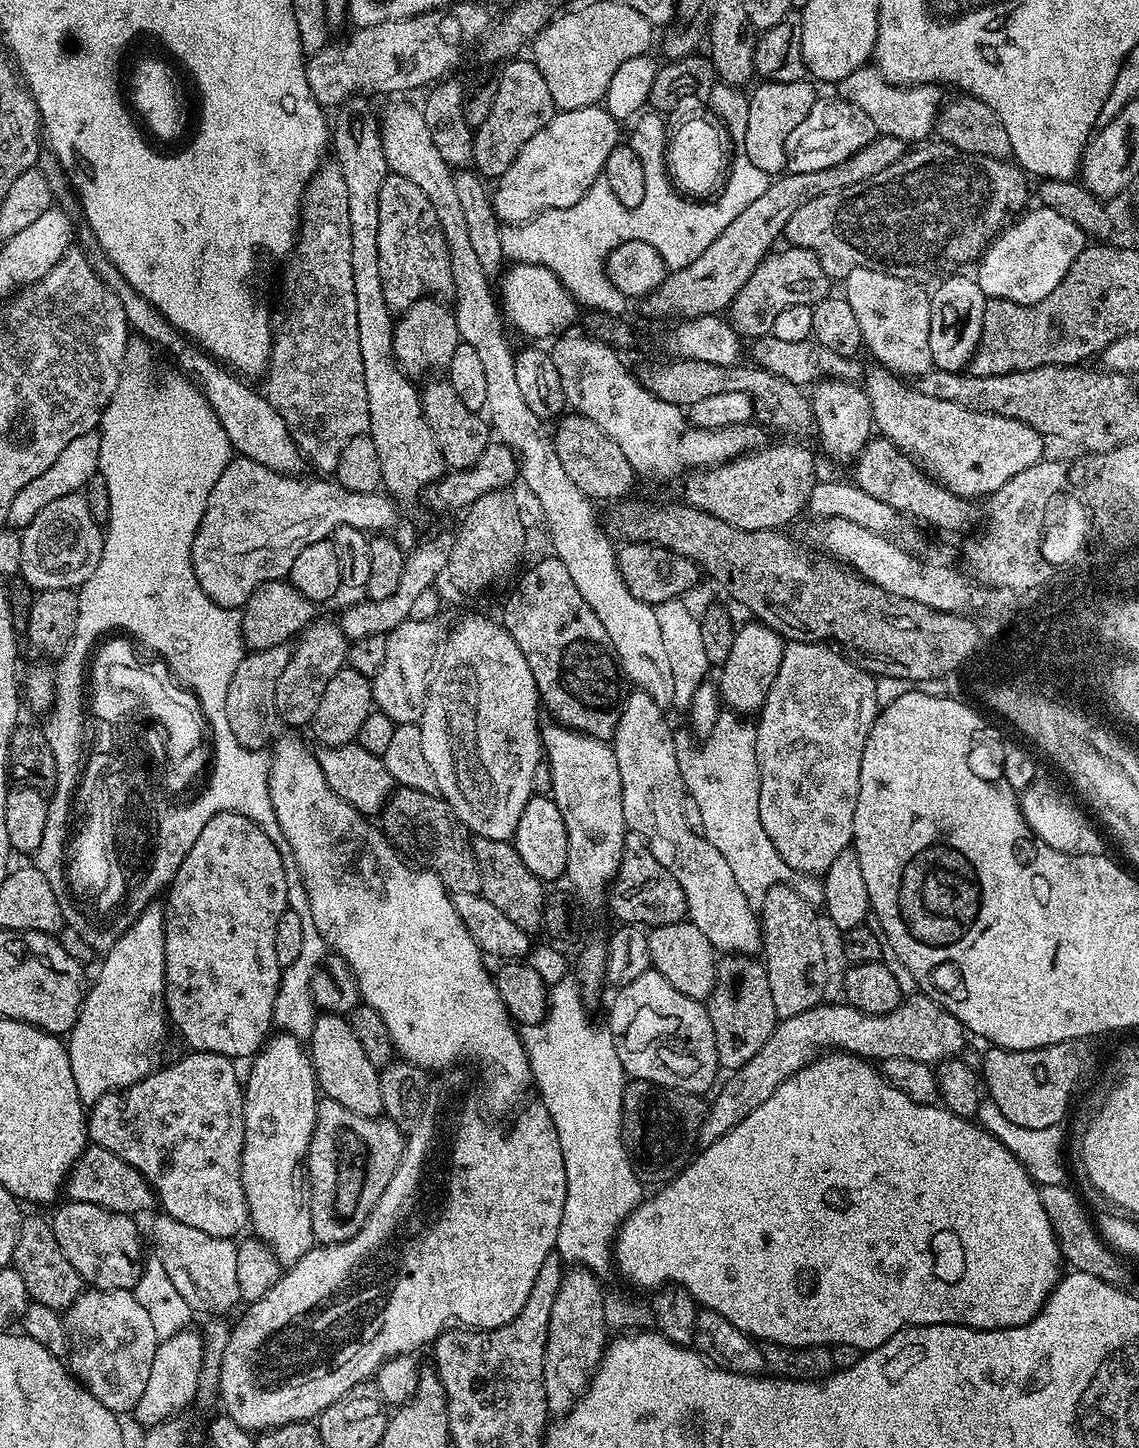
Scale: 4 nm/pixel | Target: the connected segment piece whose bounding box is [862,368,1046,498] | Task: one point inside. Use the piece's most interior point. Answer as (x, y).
(971, 453)

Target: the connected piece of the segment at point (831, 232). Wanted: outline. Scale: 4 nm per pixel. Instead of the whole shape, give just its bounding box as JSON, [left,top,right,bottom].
[782,142,1029,282]

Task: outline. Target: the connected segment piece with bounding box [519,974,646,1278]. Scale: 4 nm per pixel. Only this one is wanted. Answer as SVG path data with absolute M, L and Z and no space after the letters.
M567 974L551 987L548 1012L542 1022L523 1025L519 1034L531 1066L532 1083L535 1091L540 1091L539 1103L546 1106L558 1130L562 1162L566 1166L566 1206L562 1210L562 1226L558 1226L554 1251L561 1261L572 1266L582 1265L596 1277L605 1278L614 1272L616 1234L627 1216L645 1199L646 1188L636 1177L622 1142L622 1098L626 1073L618 1058L612 1032L603 1025L595 1027L586 1007L580 984L573 975Z

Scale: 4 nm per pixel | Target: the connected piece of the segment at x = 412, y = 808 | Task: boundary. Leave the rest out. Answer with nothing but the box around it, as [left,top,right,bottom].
[382,787,480,893]

